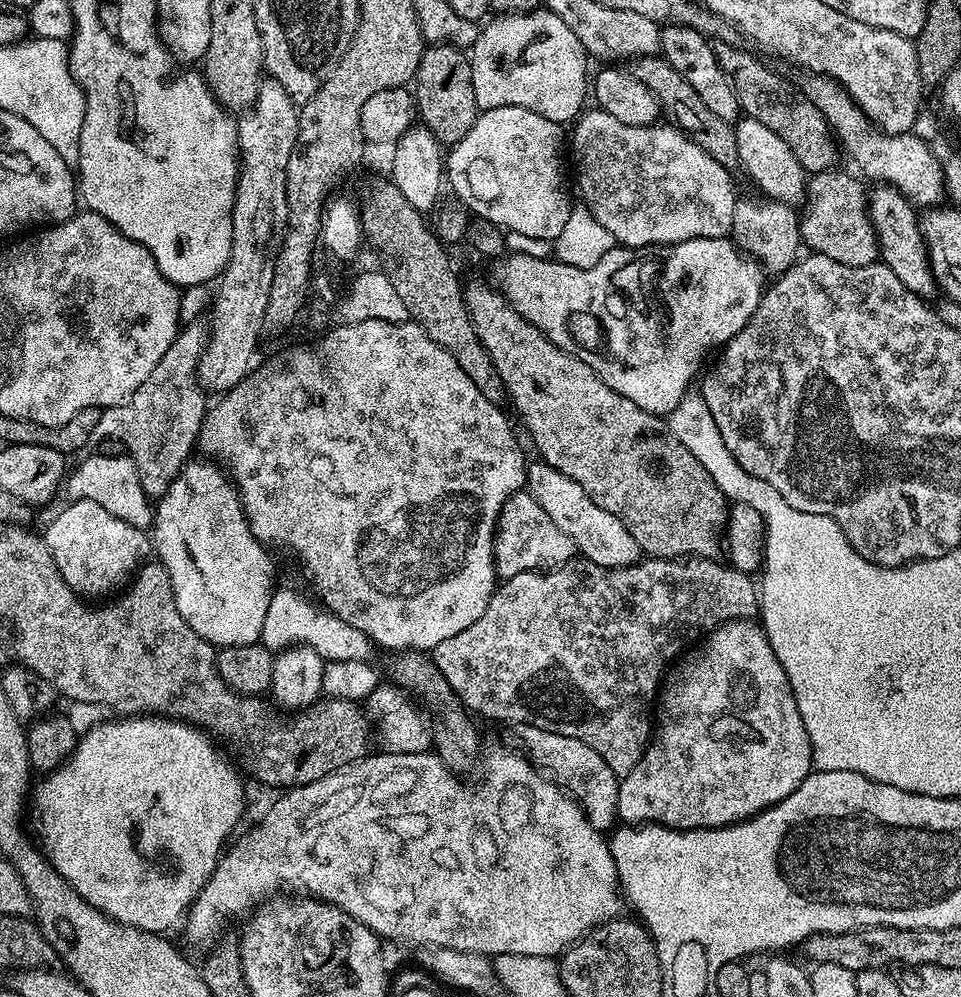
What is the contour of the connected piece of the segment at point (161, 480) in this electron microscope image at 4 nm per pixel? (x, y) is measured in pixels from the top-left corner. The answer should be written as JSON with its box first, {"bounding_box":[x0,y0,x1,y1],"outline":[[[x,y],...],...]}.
{"bounding_box":[92,319,210,497],"outline":[[[203,319],[185,323],[176,333],[174,342],[170,342],[170,350],[162,354],[162,362],[154,366],[150,378],[146,378],[146,382],[142,382],[142,386],[138,386],[138,390],[134,390],[134,394],[121,404],[103,409],[94,428],[92,440],[95,443],[108,438],[122,441],[127,455],[132,457],[145,497],[164,496],[193,455],[206,411],[206,392],[197,377],[196,368],[209,339],[210,328]]]}

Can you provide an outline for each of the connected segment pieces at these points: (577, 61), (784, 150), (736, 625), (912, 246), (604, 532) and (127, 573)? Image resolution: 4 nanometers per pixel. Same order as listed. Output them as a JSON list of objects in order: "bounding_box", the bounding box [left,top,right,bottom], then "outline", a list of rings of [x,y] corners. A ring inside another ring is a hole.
[{"bounding_box":[470,6,590,126],"outline":[[[543,6],[534,12],[509,12],[495,18],[480,28],[480,37],[470,49],[477,109],[522,106],[561,126],[567,120],[575,121],[585,107],[584,95],[590,92],[590,57],[578,42],[578,34]]]},{"bounding_box":[734,116,806,205],"outline":[[[749,116],[737,120],[734,127],[739,167],[744,167],[745,174],[764,191],[761,193],[784,204],[803,205],[806,199],[806,173],[798,158],[794,158],[794,150],[790,150],[790,146],[786,146],[786,142],[782,142],[774,130],[762,126],[762,122]]]},{"bounding_box":[617,619,813,828],"outline":[[[751,619],[731,620],[729,624],[721,624],[708,633],[703,642],[689,647],[667,669],[658,689],[658,707],[654,712],[654,731],[648,741],[648,747],[644,750],[644,757],[638,762],[638,766],[634,766],[634,770],[630,770],[630,774],[626,774],[619,781],[617,817],[628,826],[664,824],[668,828],[721,828],[727,824],[737,824],[739,820],[751,820],[759,812],[764,812],[770,806],[794,794],[794,790],[798,790],[800,783],[807,778],[813,768],[810,738],[806,734],[802,714],[798,714],[798,702],[786,678],[786,670],[780,665],[770,646],[768,635],[759,623]]]},{"bounding_box":[866,186,938,298],"outline":[[[876,186],[871,189],[870,195],[866,200],[868,217],[872,219],[872,228],[876,232],[876,243],[878,245],[879,259],[890,270],[894,270],[894,278],[906,286],[914,295],[921,298],[935,297],[938,292],[936,280],[932,277],[932,267],[928,261],[928,245],[924,243],[924,236],[920,232],[918,223],[918,212],[908,197],[902,195],[896,188],[891,186]]]},{"bounding_box":[526,463,642,568],"outline":[[[535,463],[527,465],[526,491],[538,502],[538,506],[542,506],[550,514],[558,530],[562,530],[576,543],[576,551],[583,559],[607,568],[625,568],[641,559],[642,553],[638,542],[634,542],[630,530],[626,530],[626,526],[622,526],[622,522],[618,522],[618,518],[614,518],[610,510],[602,510],[602,506],[598,506],[598,502],[594,502],[594,498],[590,498],[590,494],[586,494],[586,490],[582,490],[582,486],[578,486],[578,482],[574,482],[566,474],[554,470],[549,464]]]},{"bounding_box":[42,500,150,598],"outline":[[[89,500],[68,502],[42,535],[62,578],[81,598],[123,589],[145,563],[144,555],[150,552],[150,536],[145,529],[134,527],[123,515]]]}]

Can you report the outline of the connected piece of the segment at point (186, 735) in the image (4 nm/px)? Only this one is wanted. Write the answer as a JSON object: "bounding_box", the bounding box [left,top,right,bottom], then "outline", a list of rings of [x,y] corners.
{"bounding_box":[30,714,245,934],"outline":[[[141,714],[131,718],[109,718],[105,720],[103,724],[97,725],[90,731],[84,733],[84,735],[81,735],[76,741],[76,748],[72,751],[71,756],[69,756],[60,767],[54,768],[51,772],[47,773],[47,775],[41,779],[44,781],[42,781],[37,788],[35,785],[34,791],[30,796],[30,804],[31,807],[36,807],[36,832],[40,835],[40,840],[38,839],[39,847],[42,849],[44,855],[48,857],[49,862],[52,863],[52,869],[54,869],[55,872],[58,873],[60,877],[62,877],[62,879],[65,880],[65,882],[67,882],[67,884],[70,885],[70,887],[72,887],[72,889],[74,889],[83,900],[85,900],[86,903],[90,906],[94,906],[96,911],[103,912],[104,915],[112,920],[116,920],[119,924],[134,926],[138,930],[146,930],[147,932],[155,932],[157,934],[167,933],[166,930],[171,926],[171,924],[178,923],[177,925],[179,925],[181,923],[182,917],[187,913],[188,909],[191,908],[192,901],[195,900],[197,894],[204,889],[204,883],[208,881],[210,874],[214,869],[216,869],[216,864],[219,862],[222,853],[225,851],[230,837],[237,831],[235,828],[239,826],[240,819],[244,816],[245,777],[243,775],[240,777],[239,774],[236,773],[235,766],[232,765],[231,762],[228,761],[214,745],[212,745],[212,743],[214,743],[214,740],[209,733],[197,728],[195,724],[186,724],[182,720],[169,720],[163,716],[150,716],[147,714]]]}

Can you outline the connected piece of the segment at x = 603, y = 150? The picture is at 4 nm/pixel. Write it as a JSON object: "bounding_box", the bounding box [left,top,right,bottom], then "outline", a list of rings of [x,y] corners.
{"bounding_box":[572,110,738,248],"outline":[[[599,110],[587,112],[585,111],[575,121],[576,129],[572,132],[572,164],[576,167],[576,184],[580,187],[581,198],[584,199],[581,200],[583,207],[589,208],[594,214],[594,218],[598,218],[598,222],[602,222],[602,226],[606,226],[606,230],[610,230],[612,239],[617,245],[626,248],[648,248],[652,244],[677,244],[694,238],[727,237],[731,233],[732,215],[738,199],[736,184],[732,181],[733,173],[718,162],[714,162],[714,158],[710,158],[710,154],[706,154],[706,150],[702,150],[702,146],[694,143],[692,137],[687,136],[671,123],[668,125],[657,122],[646,126],[628,126],[618,122],[618,118],[614,118],[614,114],[606,114]]]}

